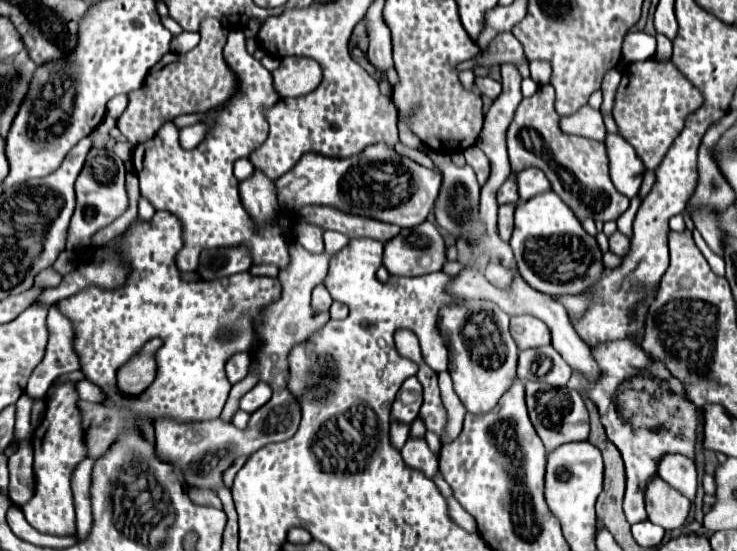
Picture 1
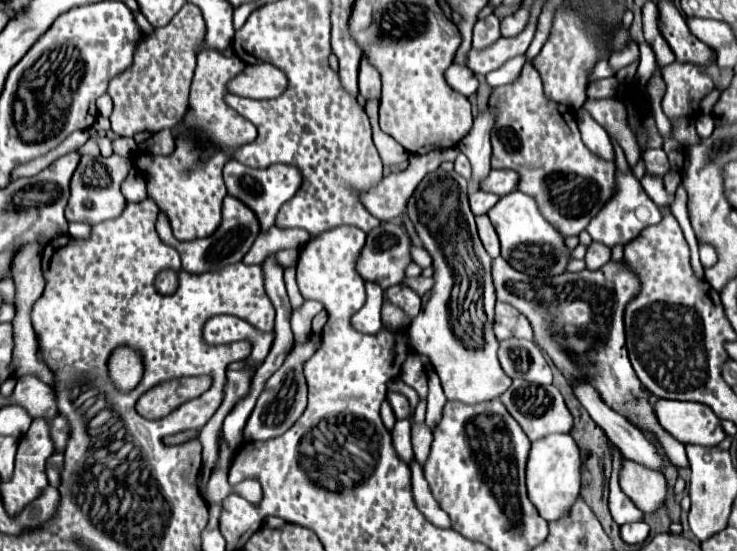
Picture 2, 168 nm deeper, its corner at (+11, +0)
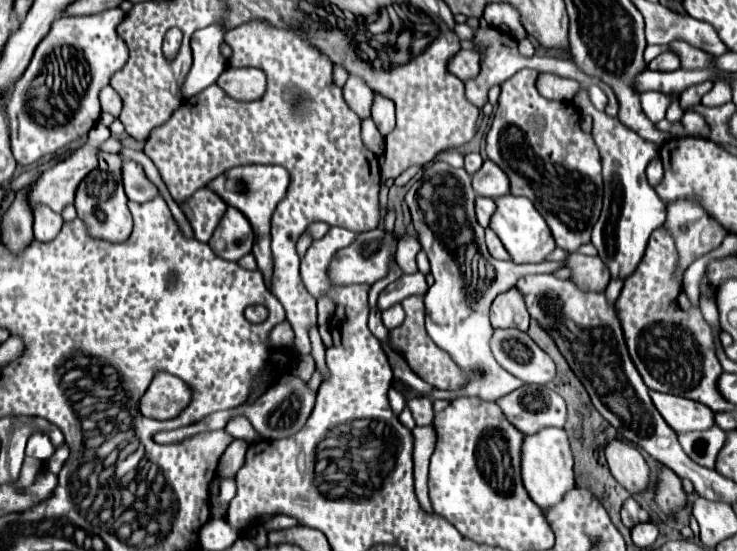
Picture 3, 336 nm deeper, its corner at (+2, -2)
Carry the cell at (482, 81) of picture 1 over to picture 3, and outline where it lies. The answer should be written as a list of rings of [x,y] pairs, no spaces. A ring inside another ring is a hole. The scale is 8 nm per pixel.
[[[460,49],[454,57],[450,57],[448,69],[450,69],[450,73],[458,75],[462,81],[466,81],[470,77],[476,77],[478,71],[480,71],[480,55],[478,55],[478,51]]]

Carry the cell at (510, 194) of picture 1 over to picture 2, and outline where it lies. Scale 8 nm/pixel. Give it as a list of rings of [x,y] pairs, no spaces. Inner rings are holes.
[[[473,191],[473,193],[469,195],[471,211],[473,211],[475,215],[483,215],[483,213],[487,213],[497,201],[499,201],[497,195],[493,195],[493,193],[485,193],[485,191]]]

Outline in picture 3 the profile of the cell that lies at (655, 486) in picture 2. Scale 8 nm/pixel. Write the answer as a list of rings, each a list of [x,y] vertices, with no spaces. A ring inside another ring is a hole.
[[[612,439],[604,447],[604,455],[610,473],[628,493],[642,493],[650,485],[650,467],[632,443],[626,443],[624,439]]]

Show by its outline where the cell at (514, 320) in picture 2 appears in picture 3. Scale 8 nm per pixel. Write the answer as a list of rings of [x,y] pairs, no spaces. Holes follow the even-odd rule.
[[[508,289],[506,293],[494,299],[494,305],[490,305],[490,323],[492,327],[502,327],[502,329],[504,327],[516,327],[520,331],[528,329],[530,315],[526,311],[522,293],[518,293],[518,289]]]

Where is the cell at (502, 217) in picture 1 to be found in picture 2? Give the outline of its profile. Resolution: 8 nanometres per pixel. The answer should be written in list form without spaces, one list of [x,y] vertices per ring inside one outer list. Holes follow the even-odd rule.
[[[477,215],[477,229],[479,229],[479,237],[485,245],[485,251],[491,257],[497,257],[499,255],[499,239],[497,239],[497,233],[495,233],[491,219],[487,215]]]

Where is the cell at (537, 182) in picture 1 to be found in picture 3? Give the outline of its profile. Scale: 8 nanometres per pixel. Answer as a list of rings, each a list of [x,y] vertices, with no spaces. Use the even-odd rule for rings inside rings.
[[[486,159],[482,169],[478,169],[478,173],[472,175],[472,189],[482,197],[498,199],[510,193],[510,181],[494,161]]]

